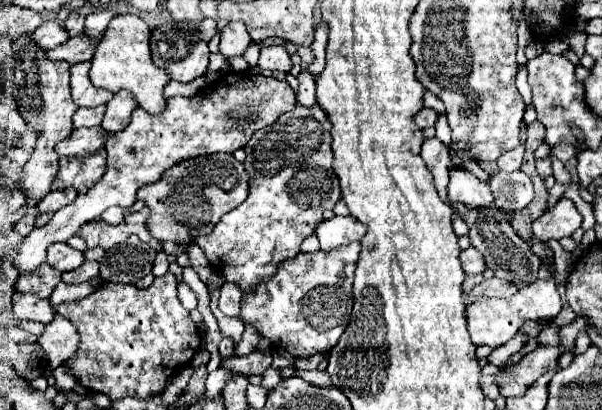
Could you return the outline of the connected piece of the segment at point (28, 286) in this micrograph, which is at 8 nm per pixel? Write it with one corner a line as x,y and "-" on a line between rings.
42,263
34,273
30,273
30,277
18,277
16,289
18,291
30,291
36,293
38,297
50,297
54,287
60,283
60,273
58,269
50,267
48,263

